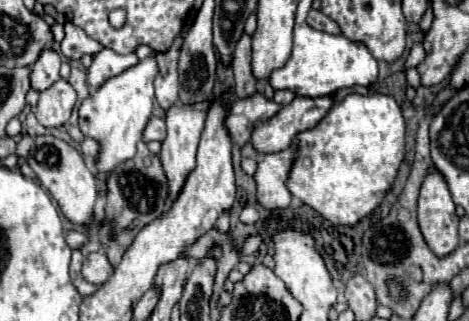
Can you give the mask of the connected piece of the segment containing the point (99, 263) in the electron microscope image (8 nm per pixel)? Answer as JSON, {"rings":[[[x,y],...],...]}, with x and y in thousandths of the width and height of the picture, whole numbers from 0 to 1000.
{"rings":[[[190,788],[190,794],[181,801],[177,863],[181,863],[190,882],[220,888],[237,850],[241,850],[241,832],[237,832],[232,807],[228,807],[220,788]]]}

